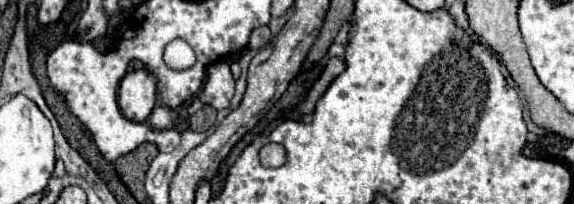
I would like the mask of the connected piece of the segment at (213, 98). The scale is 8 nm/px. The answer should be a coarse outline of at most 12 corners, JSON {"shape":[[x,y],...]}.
{"shape":[[228,61],[208,67],[202,103],[226,109],[234,95]]}

